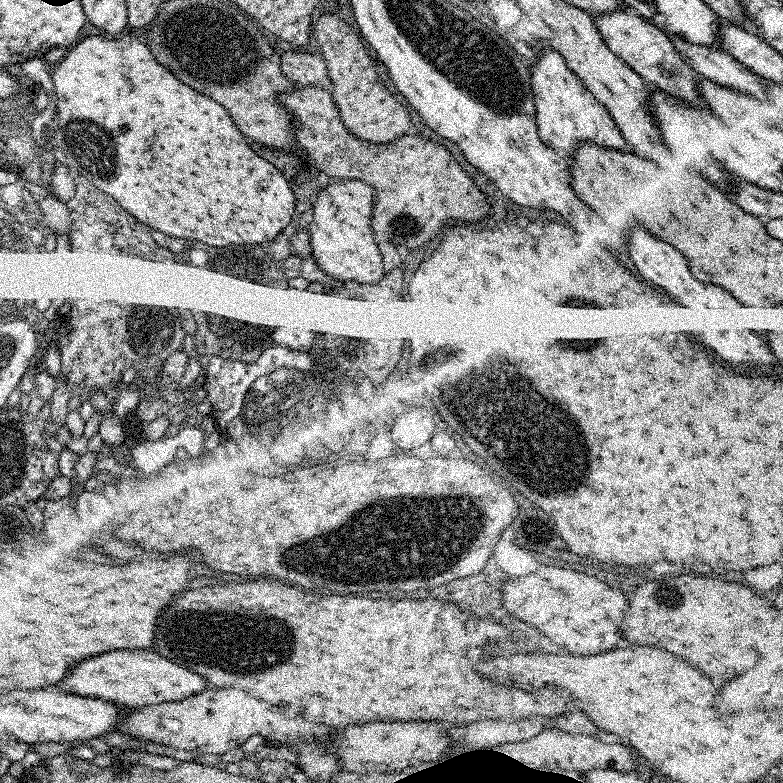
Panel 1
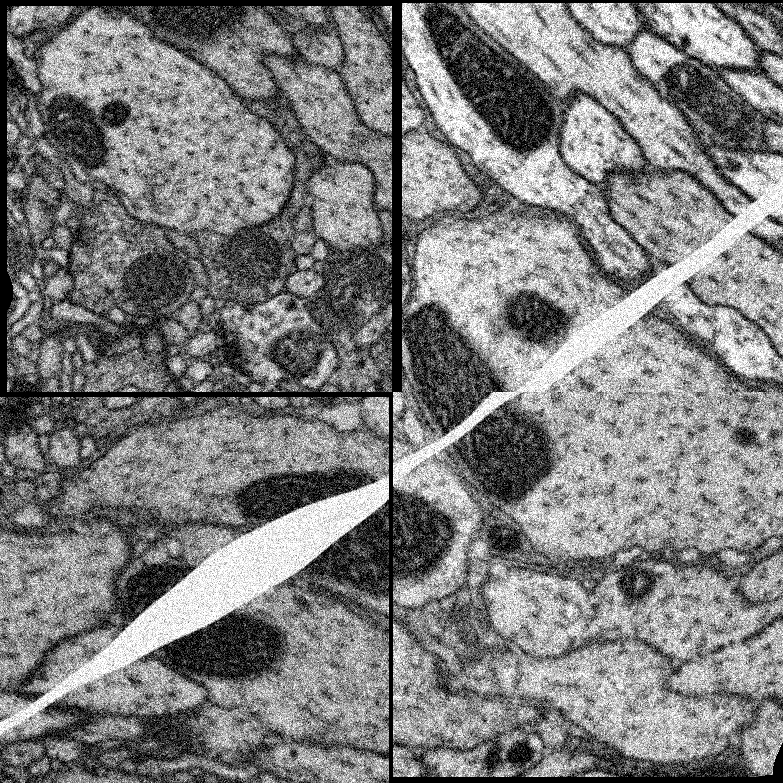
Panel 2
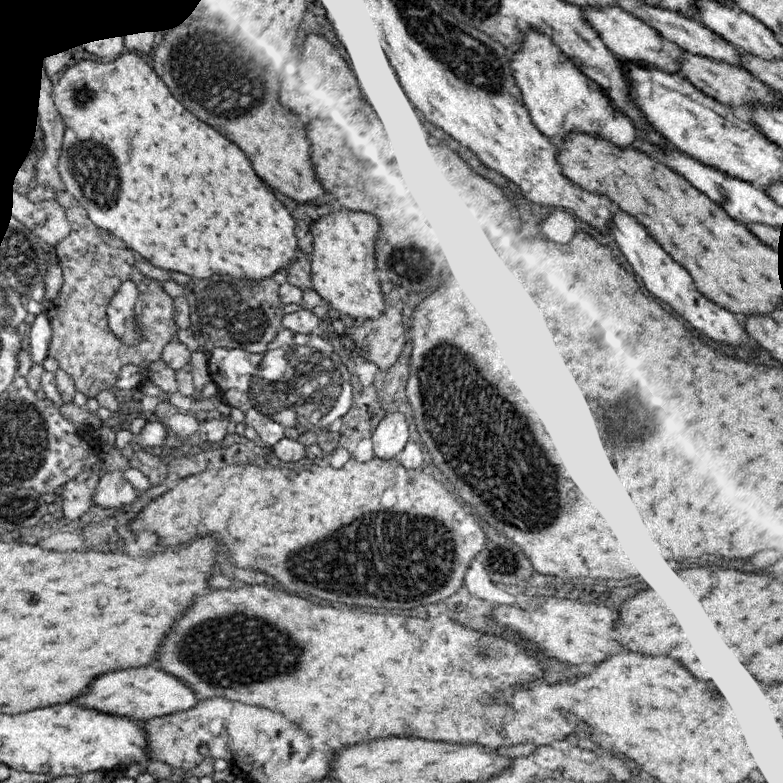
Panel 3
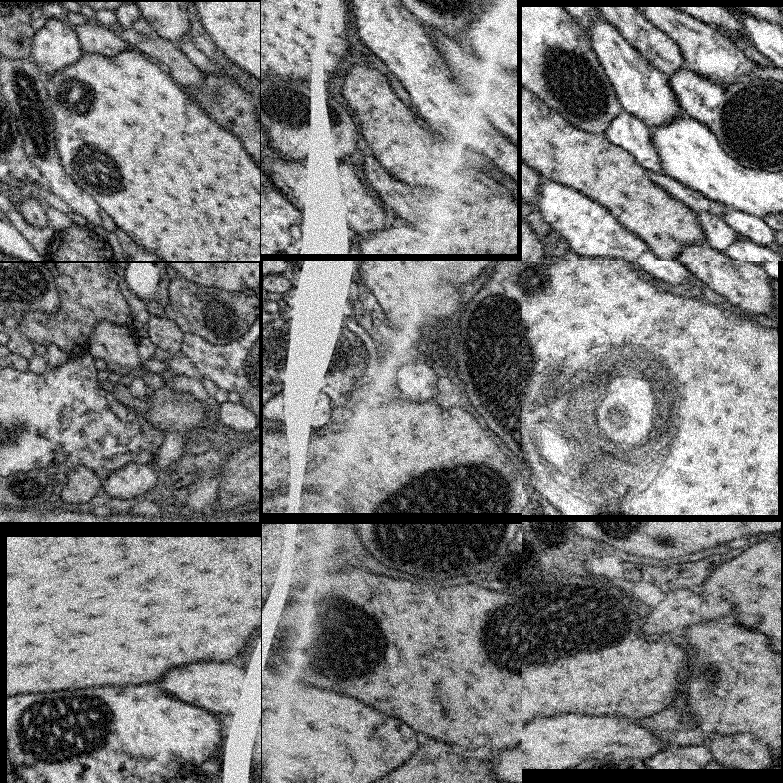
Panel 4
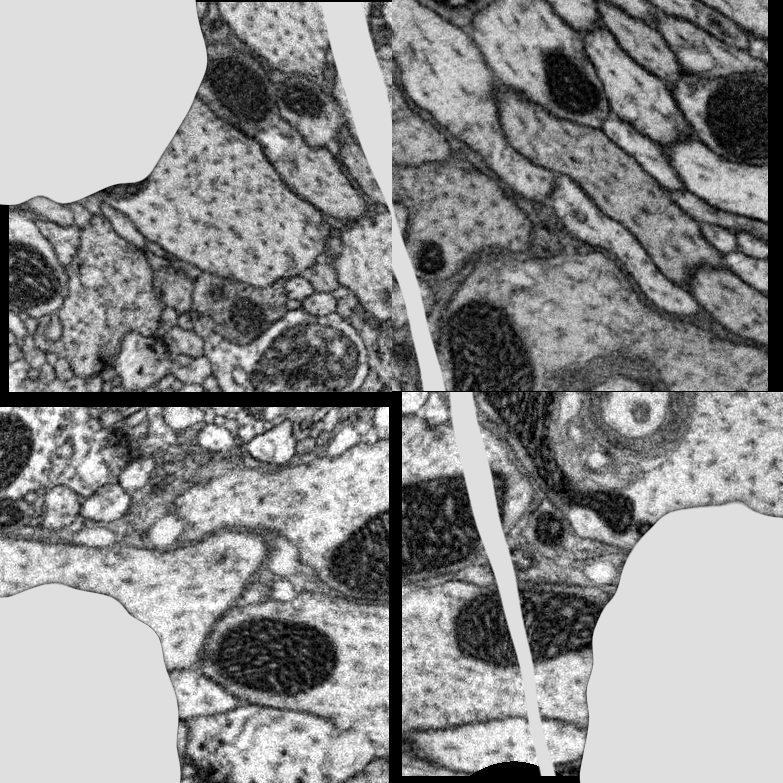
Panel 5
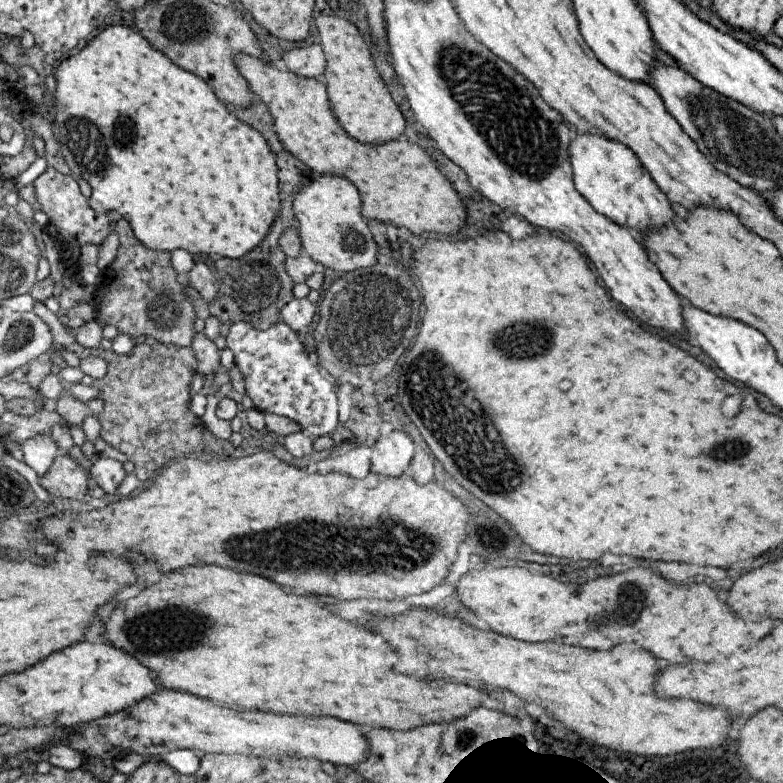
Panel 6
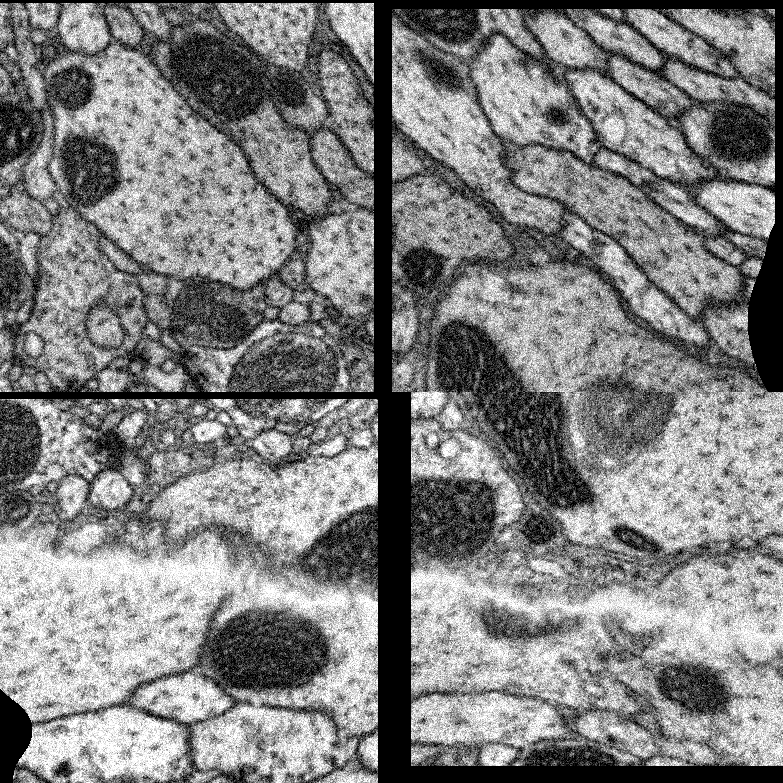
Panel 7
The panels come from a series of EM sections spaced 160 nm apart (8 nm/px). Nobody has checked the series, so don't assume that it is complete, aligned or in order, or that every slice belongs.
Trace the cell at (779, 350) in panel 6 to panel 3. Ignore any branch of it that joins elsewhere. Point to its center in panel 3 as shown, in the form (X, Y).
(727, 264)

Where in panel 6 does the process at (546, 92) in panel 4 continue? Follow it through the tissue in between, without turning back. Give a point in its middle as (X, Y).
(608, 176)

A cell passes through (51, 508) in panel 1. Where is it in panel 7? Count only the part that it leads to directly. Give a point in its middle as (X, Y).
(71, 494)

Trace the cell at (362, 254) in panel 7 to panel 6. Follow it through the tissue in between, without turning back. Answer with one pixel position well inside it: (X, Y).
(330, 226)

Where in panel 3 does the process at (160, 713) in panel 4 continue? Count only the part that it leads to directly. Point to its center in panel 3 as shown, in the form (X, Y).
(61, 740)

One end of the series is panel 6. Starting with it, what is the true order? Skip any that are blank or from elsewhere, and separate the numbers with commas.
6, 2, 1, 3, 7, 5, 4

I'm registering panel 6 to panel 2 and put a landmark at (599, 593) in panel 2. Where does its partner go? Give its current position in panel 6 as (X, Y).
(599, 597)

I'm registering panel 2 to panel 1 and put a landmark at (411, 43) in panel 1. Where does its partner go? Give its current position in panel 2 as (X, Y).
(434, 55)

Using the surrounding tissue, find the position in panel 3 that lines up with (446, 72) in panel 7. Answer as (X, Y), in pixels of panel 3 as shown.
(463, 46)

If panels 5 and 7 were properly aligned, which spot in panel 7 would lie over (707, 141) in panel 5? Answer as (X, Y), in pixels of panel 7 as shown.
(690, 157)

